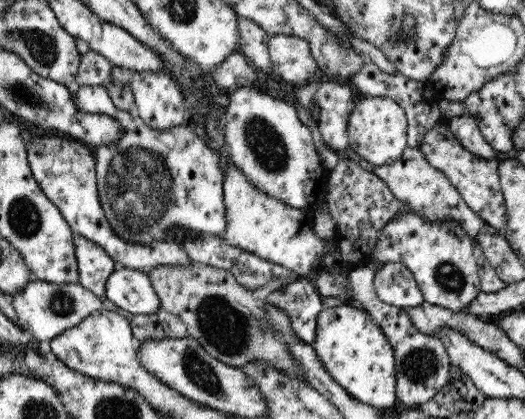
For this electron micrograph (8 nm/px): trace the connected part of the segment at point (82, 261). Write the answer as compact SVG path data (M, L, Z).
M73 232L73 246L75 246L77 272L79 272L78 283L95 295L103 297L107 277L115 270L113 259L102 247L77 232Z

